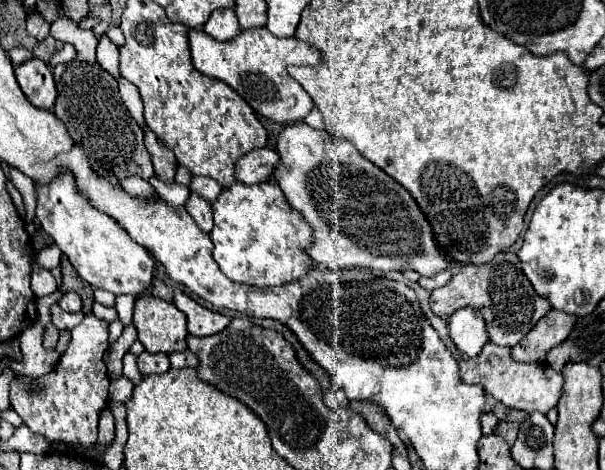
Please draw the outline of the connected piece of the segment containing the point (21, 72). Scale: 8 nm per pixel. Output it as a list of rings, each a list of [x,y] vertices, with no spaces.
[[[36,57],[28,59],[16,67],[16,79],[32,105],[38,109],[52,109],[52,103],[56,101],[56,83],[52,69],[44,61]]]

